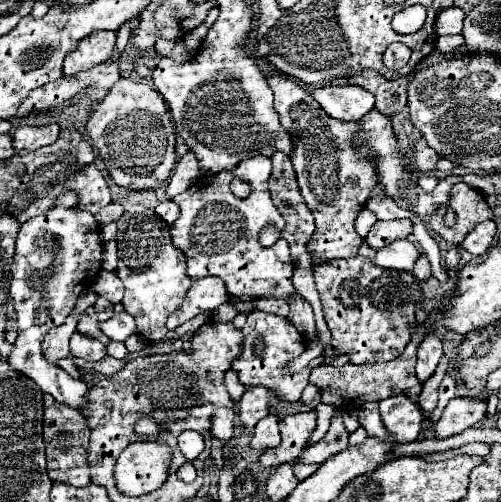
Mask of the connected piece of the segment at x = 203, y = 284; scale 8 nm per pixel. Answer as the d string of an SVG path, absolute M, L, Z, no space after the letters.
M204 277L204 279L192 281L192 287L186 293L184 303L180 305L178 311L174 311L168 317L166 327L176 329L178 325L186 323L188 319L196 317L198 313L214 311L226 301L228 301L228 293L226 293L226 285L222 285L220 277Z

